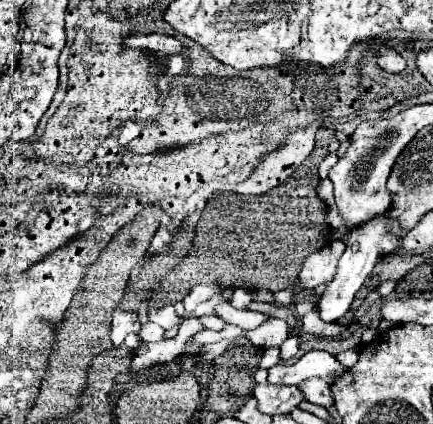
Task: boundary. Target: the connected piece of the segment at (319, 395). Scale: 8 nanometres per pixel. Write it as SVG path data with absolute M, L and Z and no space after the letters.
M312 377L312 379L302 381L298 385L298 389L302 391L304 401L310 401L310 403L322 405L322 407L330 407L334 403L334 399L330 399L330 380L333 380L333 377Z

